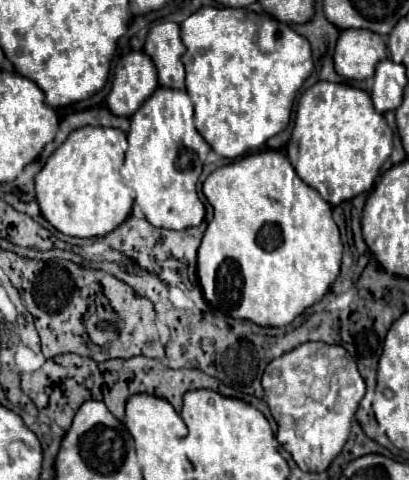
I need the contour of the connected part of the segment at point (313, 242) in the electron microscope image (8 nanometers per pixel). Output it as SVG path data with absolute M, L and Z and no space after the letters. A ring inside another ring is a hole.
M266 149L234 159L218 167L202 185L206 199L214 207L214 219L208 223L202 245L198 249L198 279L204 299L218 311L248 319L262 327L282 327L292 323L306 307L314 305L332 287L342 261L342 241L338 225L328 205L292 169L286 155Z

